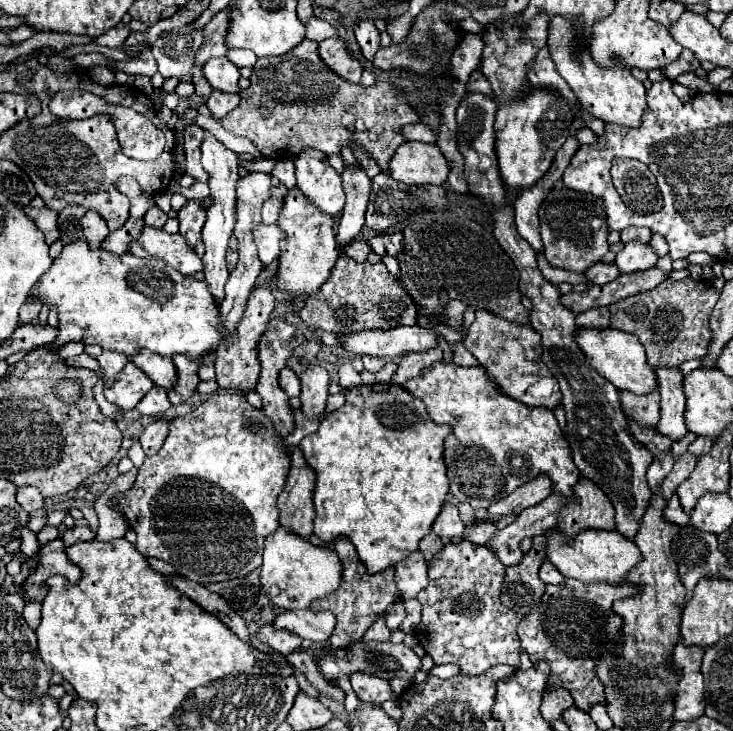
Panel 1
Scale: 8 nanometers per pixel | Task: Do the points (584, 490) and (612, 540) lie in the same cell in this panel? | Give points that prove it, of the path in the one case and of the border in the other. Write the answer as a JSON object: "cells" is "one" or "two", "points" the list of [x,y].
{"cells":"two","points":[[557,525],[559,526],[559,529],[562,532],[565,532],[570,538],[577,536],[582,530],[587,530],[588,528],[607,531],[615,529]]}

